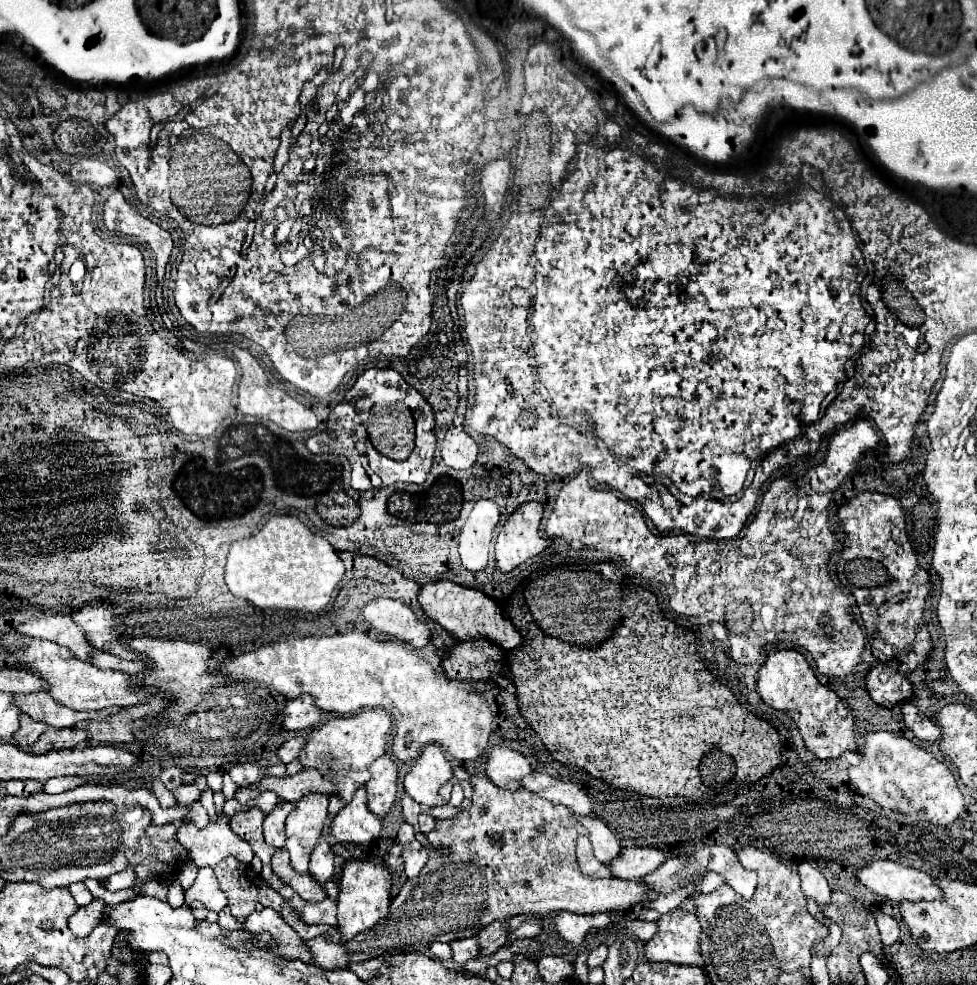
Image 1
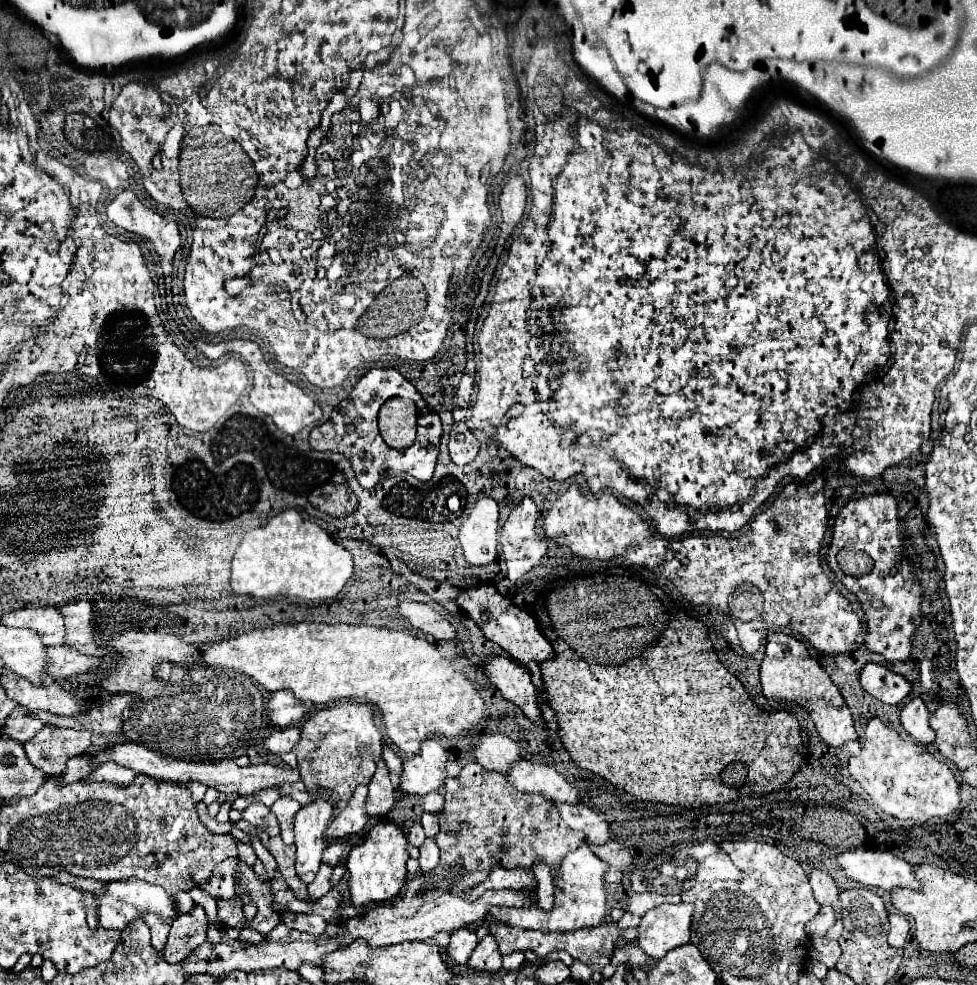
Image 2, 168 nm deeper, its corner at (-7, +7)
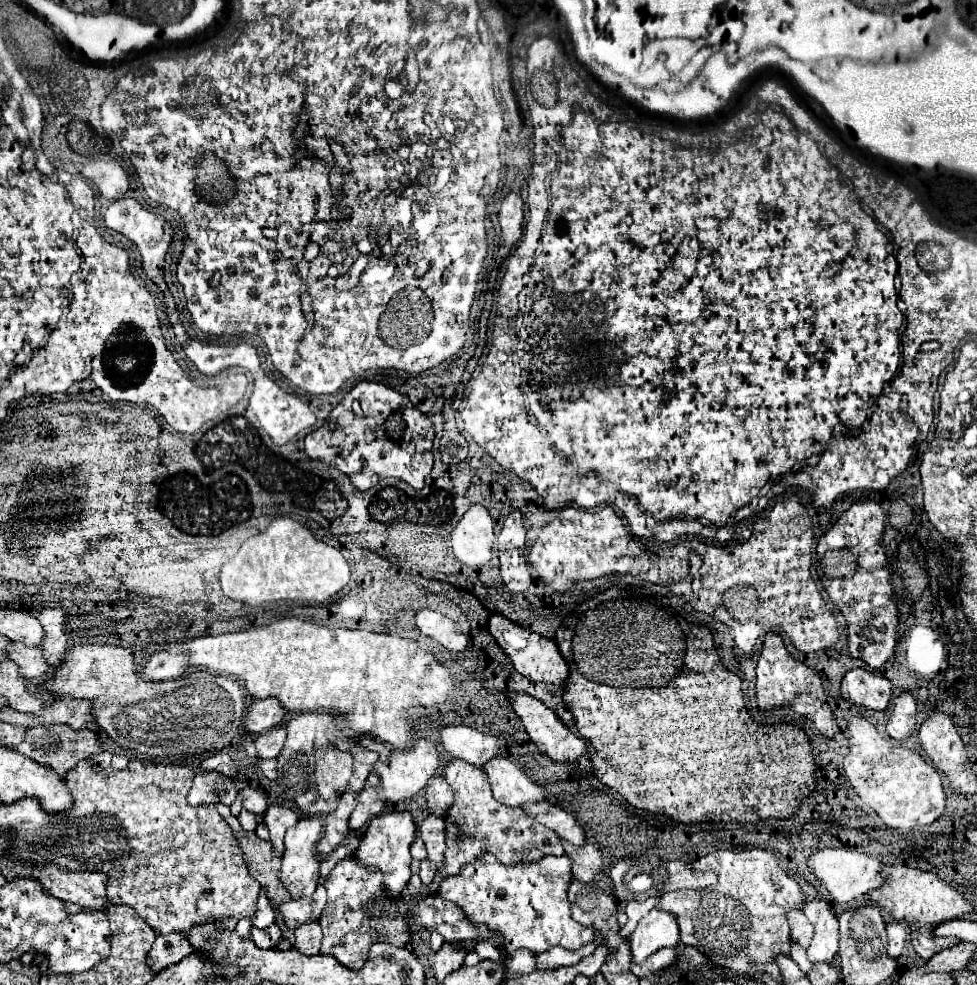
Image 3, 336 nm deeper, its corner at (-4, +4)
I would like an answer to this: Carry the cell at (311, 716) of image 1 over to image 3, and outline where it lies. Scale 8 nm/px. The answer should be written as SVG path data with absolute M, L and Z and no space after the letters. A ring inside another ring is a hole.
M265 698L265 700L255 700L249 708L249 722L247 728L253 734L267 732L271 728L283 726L287 718L287 710L281 706L277 698Z

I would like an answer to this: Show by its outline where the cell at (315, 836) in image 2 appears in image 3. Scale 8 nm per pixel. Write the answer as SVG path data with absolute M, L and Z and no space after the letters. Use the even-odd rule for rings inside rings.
M317 816L301 818L285 836L283 866L279 880L293 894L293 900L311 896L319 884L317 842L323 832L323 822Z

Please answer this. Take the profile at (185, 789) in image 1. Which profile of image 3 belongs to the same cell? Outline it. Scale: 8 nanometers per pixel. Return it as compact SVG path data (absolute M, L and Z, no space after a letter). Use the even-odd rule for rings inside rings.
M197 772L197 776L193 778L193 788L189 792L189 804L191 806L203 806L203 804L215 804L215 802L225 802L225 804L231 804L237 796L237 788L233 784L233 778L231 782L219 774L219 772Z

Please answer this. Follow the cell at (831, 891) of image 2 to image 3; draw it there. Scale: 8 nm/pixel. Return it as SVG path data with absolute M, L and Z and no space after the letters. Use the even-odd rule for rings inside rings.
M817 894L805 904L803 912L815 926L813 942L807 948L809 958L813 962L831 962L839 946L839 922L831 902L825 896Z

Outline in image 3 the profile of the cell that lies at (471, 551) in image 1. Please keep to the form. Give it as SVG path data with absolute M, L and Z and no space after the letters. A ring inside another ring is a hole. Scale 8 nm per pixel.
M473 504L461 522L451 532L451 544L455 556L471 566L481 568L485 566L493 556L493 518L481 504Z

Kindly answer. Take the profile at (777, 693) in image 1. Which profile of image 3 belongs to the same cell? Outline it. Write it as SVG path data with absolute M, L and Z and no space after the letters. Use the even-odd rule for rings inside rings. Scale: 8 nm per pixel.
M769 632L765 636L763 648L761 648L761 656L759 656L759 664L757 664L757 702L763 710L777 708L777 706L793 708L795 712L807 716L817 726L817 730L827 738L835 738L835 734L839 734L837 720L827 704L821 676L813 668L795 660L787 652L783 638L775 632Z

